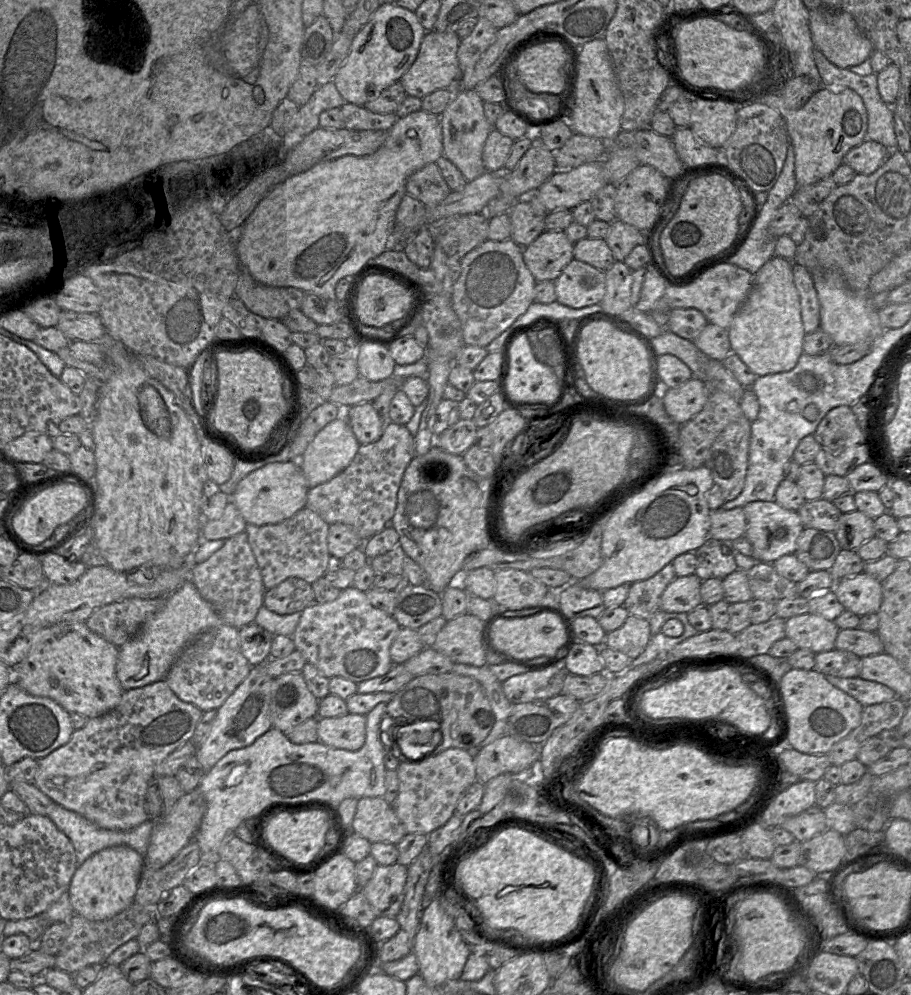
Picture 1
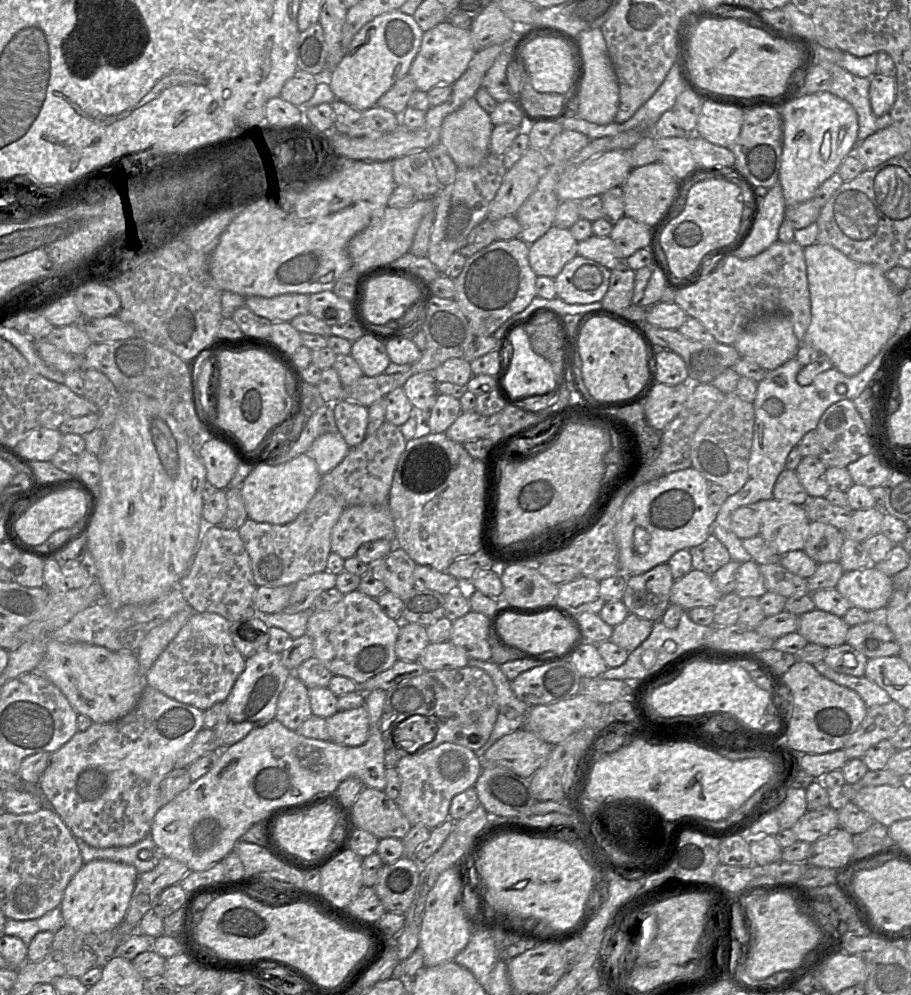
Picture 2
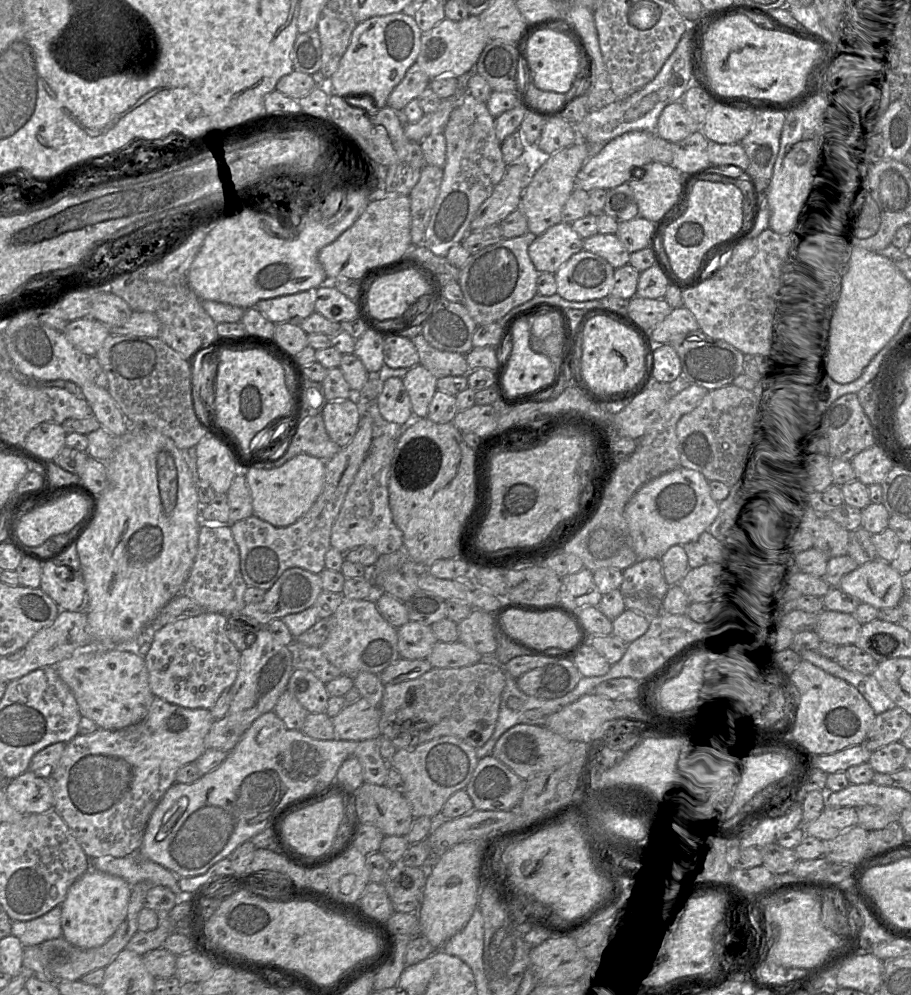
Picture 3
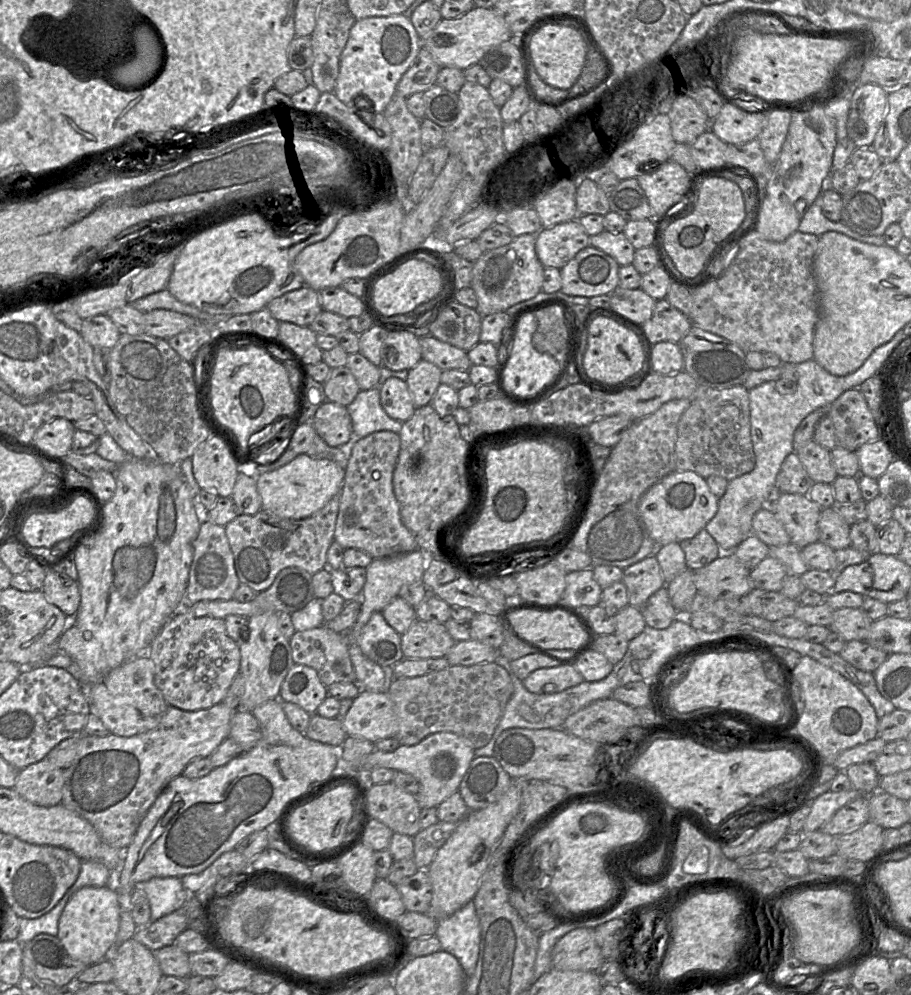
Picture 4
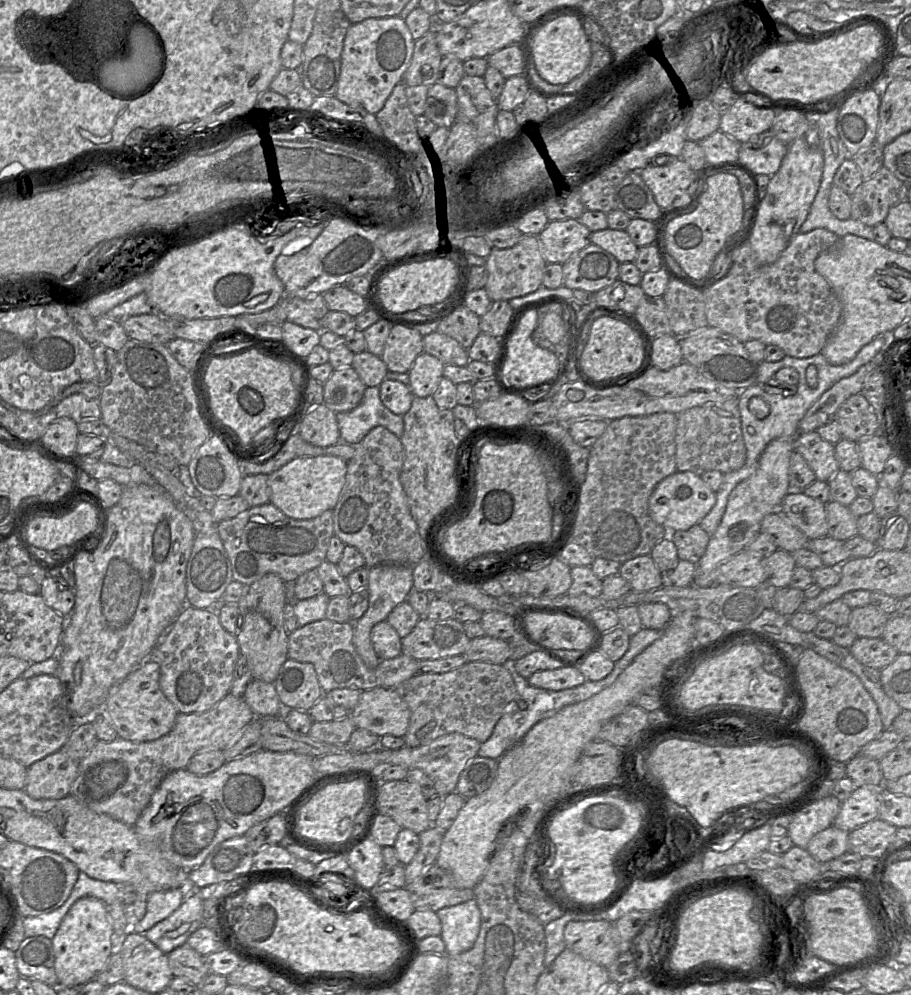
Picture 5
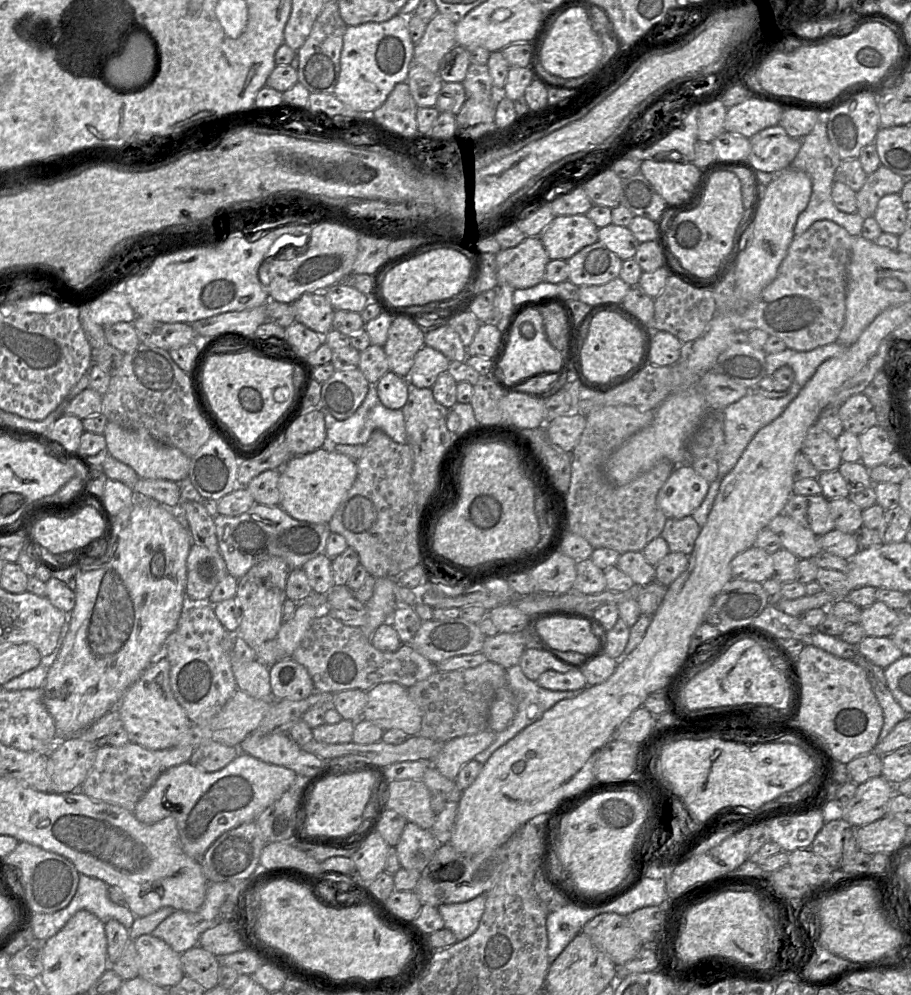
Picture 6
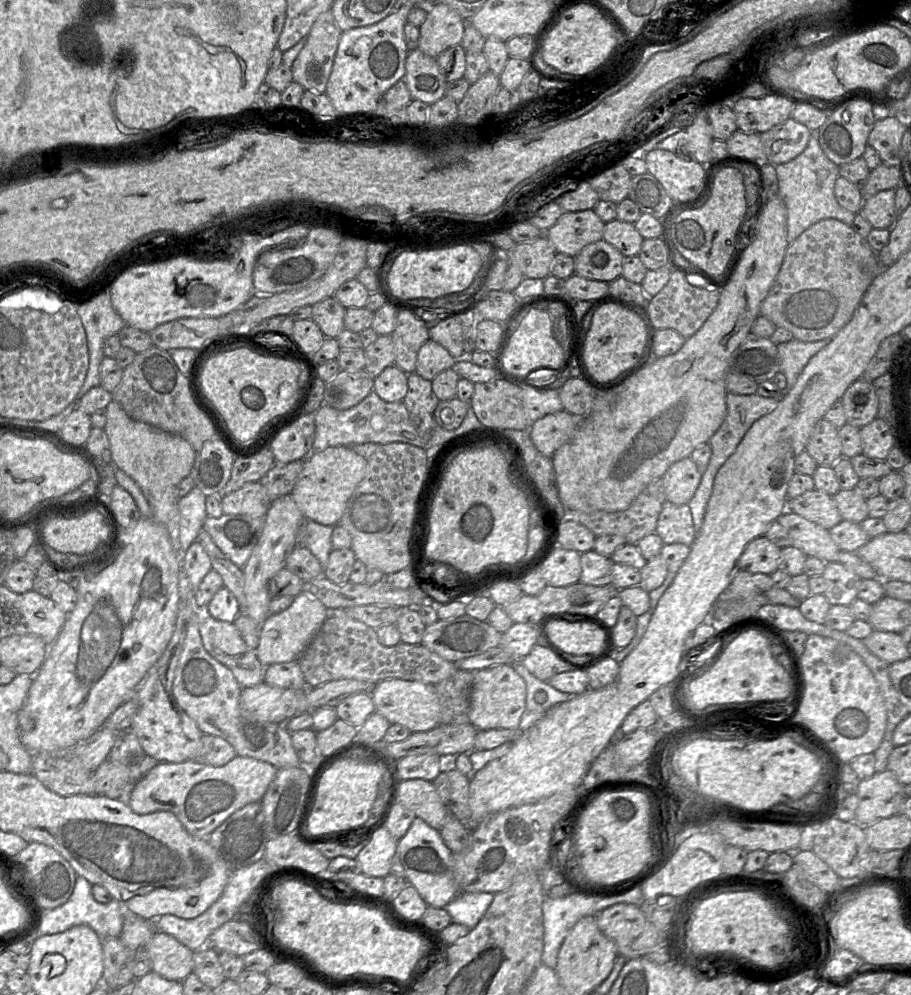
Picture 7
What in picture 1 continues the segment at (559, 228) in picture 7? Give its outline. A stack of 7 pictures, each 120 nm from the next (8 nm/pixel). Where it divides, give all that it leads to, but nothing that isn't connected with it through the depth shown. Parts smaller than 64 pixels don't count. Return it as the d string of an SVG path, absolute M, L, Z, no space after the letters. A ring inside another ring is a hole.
M545 230L531 244L523 247L523 259L536 281L554 281L573 257L574 243L569 240L565 231Z

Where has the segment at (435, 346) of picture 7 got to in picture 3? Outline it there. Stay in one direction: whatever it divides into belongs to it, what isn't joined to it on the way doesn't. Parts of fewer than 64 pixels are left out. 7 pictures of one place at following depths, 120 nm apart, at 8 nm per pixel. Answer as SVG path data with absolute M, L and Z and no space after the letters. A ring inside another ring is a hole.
M418 364L408 369L402 378L417 417L427 417L429 404L437 391L437 380L427 368Z

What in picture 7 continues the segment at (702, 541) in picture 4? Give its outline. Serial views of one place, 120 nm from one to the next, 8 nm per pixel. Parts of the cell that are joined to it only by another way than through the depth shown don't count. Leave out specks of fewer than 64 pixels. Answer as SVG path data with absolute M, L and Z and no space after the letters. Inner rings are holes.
M665 501L655 533L659 535L664 545L682 543L691 546L696 539L696 530L689 505L676 505Z

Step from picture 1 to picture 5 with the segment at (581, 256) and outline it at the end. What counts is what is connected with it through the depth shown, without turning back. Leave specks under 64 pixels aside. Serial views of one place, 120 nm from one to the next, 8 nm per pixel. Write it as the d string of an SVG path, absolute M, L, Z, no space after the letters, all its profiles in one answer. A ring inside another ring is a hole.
M606 228L591 232L590 242L611 253L620 263L634 262L638 246L626 230Z

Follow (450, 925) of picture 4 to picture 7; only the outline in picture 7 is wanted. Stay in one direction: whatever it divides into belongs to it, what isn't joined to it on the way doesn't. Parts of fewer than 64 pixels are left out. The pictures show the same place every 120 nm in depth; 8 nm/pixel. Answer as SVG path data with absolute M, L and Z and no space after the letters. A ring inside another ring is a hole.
M488 892L459 893L443 909L449 913L453 923L473 929L484 916L493 898L494 894Z

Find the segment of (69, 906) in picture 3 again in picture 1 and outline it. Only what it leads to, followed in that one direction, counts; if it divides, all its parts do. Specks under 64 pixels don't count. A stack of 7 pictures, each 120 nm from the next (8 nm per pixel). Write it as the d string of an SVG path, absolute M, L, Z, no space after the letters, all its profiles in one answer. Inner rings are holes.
M112 846L93 854L75 870L69 888L69 899L74 910L88 920L112 918L134 902L144 857L128 846Z

